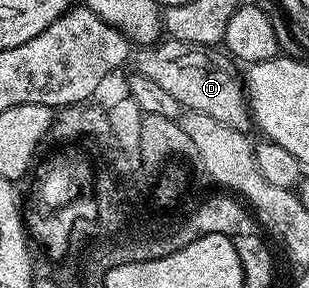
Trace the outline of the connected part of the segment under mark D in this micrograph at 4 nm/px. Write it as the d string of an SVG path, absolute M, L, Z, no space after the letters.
M170 38L144 46L138 51L138 74L162 86L171 97L179 101L182 108L205 113L215 121L243 132L252 128L252 116L240 68L238 71L238 64L226 52Z

